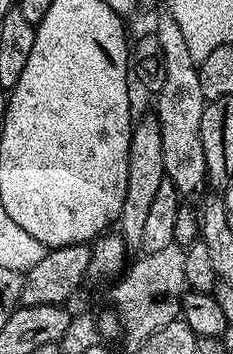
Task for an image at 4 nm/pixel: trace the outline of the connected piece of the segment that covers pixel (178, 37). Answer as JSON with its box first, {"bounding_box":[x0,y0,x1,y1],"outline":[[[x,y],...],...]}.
{"bounding_box":[155,16,207,195],"outline":[[[162,16],[157,22],[155,33],[159,44],[163,44],[163,60],[165,61],[165,83],[155,95],[157,111],[155,117],[163,136],[163,168],[168,181],[172,182],[178,195],[197,194],[206,189],[207,156],[203,156],[203,136],[201,121],[207,105],[207,99],[199,80],[199,63],[191,60],[191,52],[187,52],[187,42],[183,40],[183,32],[175,20]]]}

